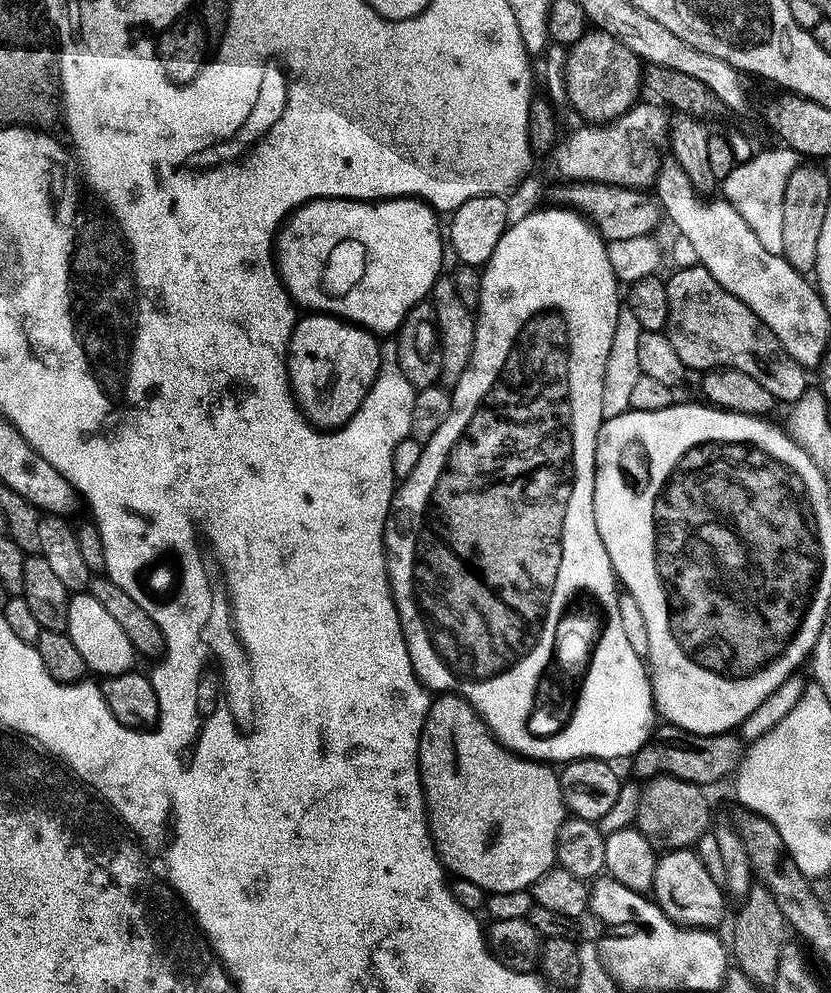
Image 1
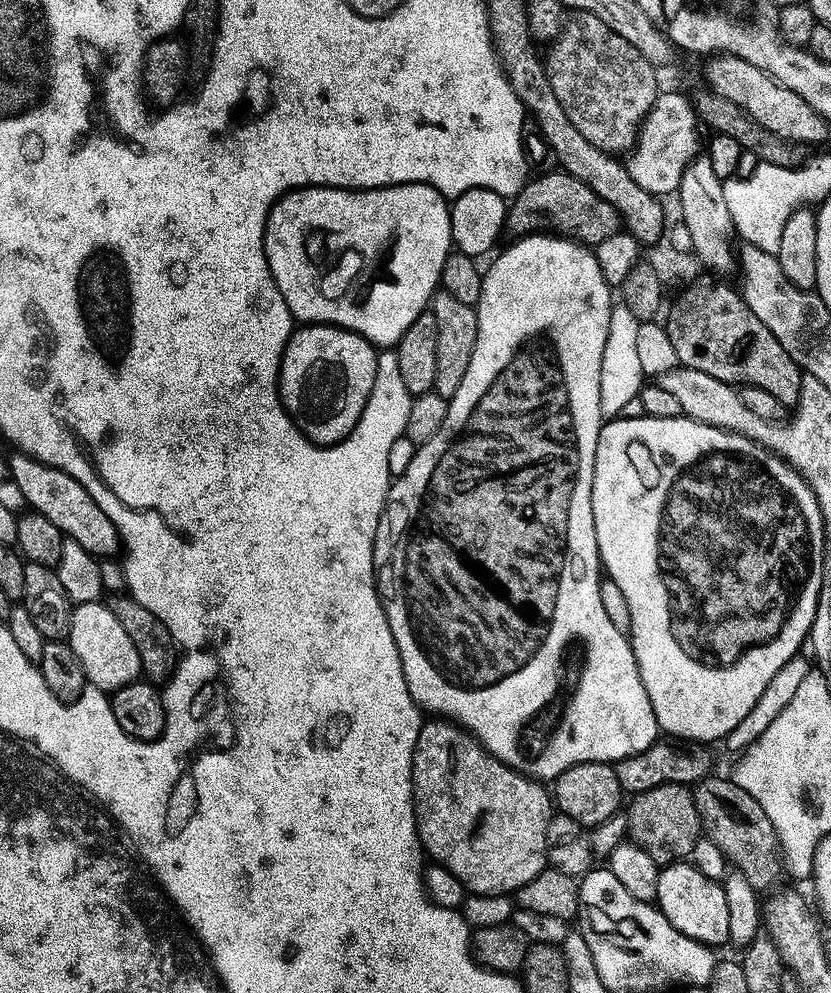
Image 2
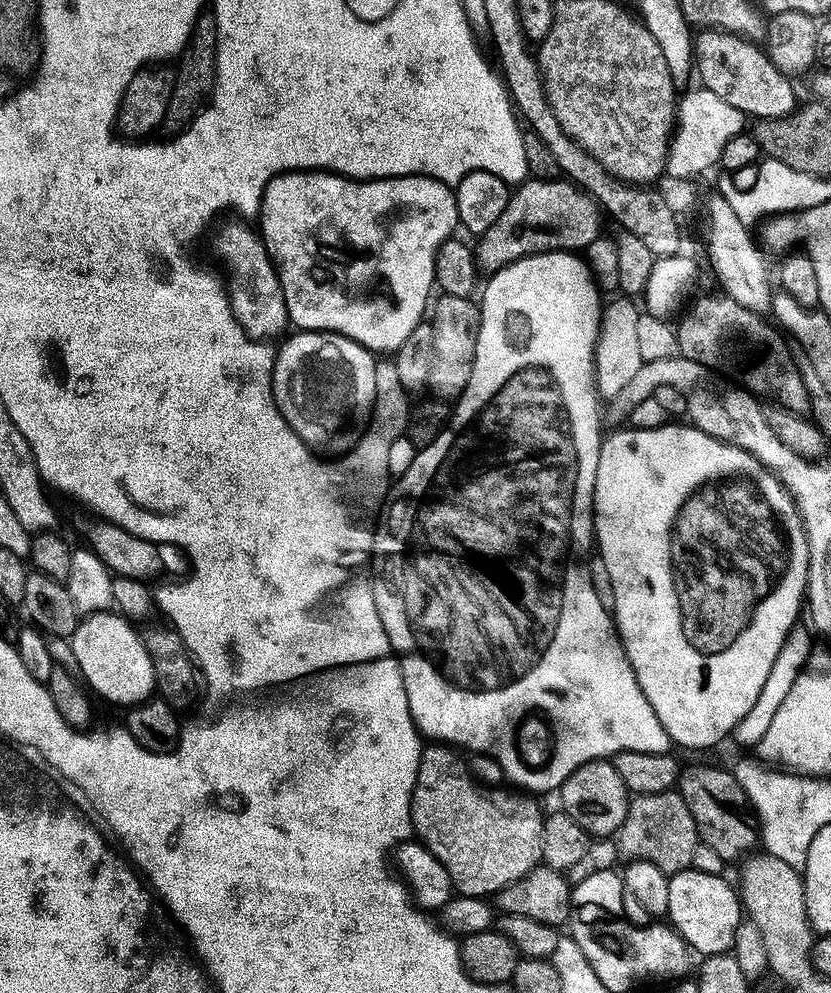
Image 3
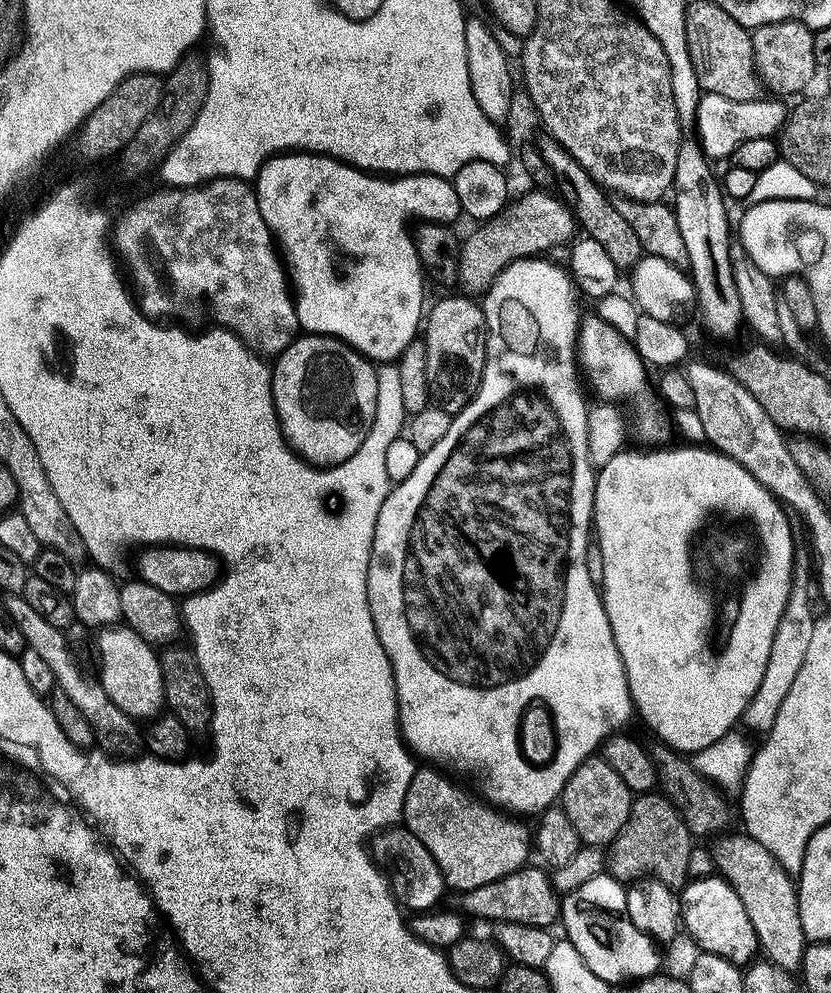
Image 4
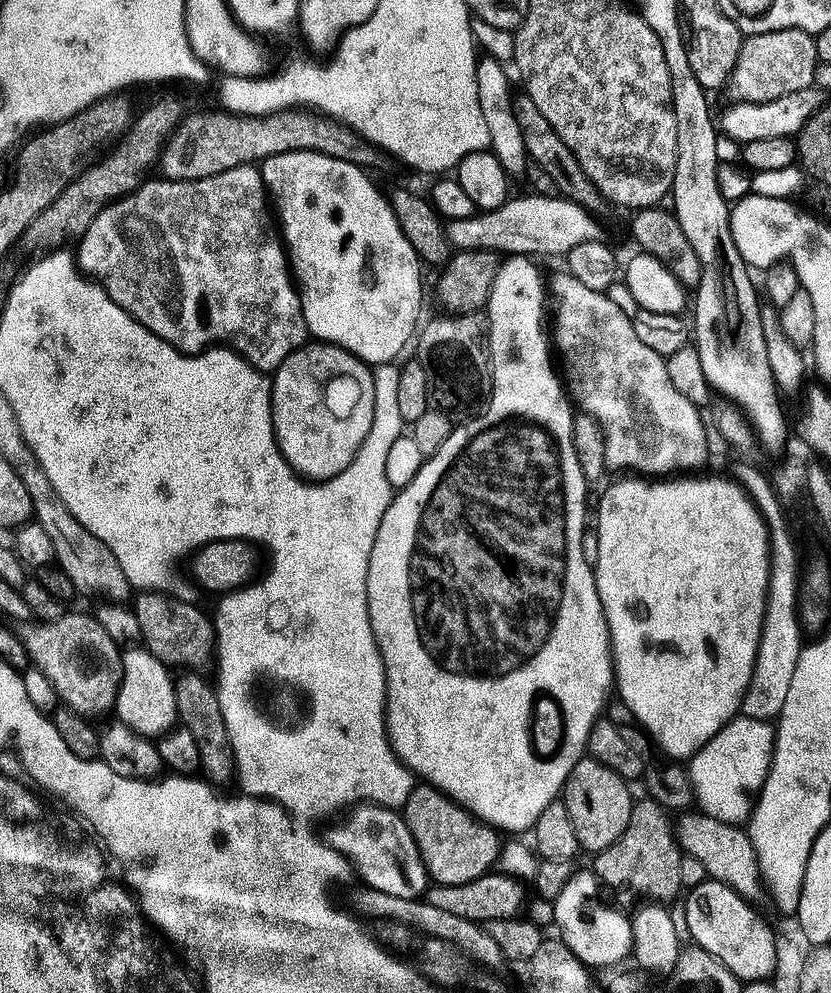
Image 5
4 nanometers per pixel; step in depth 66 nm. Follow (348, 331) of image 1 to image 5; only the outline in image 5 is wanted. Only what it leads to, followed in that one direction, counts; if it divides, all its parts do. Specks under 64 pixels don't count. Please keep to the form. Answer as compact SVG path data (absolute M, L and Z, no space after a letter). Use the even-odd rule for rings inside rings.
M316 342L302 347L274 373L276 441L288 465L309 482L332 480L352 465L374 426L375 413L373 369L335 344Z

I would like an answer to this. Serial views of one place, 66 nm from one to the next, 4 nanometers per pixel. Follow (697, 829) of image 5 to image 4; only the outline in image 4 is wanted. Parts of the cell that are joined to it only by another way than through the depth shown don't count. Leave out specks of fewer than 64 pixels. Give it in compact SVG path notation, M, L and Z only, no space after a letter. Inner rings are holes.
M724 834L711 845L710 851L716 863L717 873L742 898L746 914L758 934L760 952L781 973L801 971L806 951L806 937L800 917L798 884L783 867L758 842L747 834Z

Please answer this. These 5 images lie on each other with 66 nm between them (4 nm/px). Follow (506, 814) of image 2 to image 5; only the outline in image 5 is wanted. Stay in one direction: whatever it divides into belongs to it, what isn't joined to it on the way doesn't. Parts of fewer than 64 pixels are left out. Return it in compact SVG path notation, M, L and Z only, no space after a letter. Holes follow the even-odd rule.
M424 782L415 788L404 804L402 815L418 844L433 885L466 886L466 882L488 875L499 865L501 833L431 783Z

